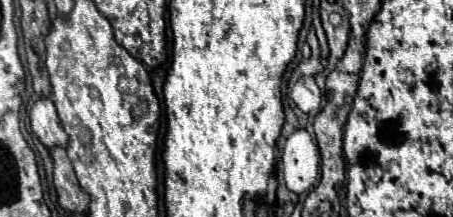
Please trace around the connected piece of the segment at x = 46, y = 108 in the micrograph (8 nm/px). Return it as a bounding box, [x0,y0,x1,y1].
[30,98,68,148]

